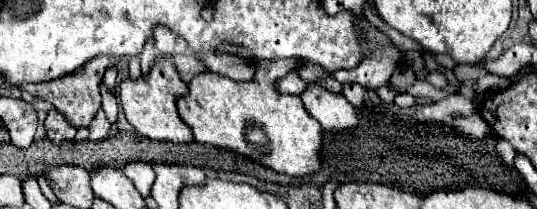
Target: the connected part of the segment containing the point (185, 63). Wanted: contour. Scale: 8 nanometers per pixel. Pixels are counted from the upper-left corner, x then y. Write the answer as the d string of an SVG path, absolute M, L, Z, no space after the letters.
M175 55L175 67L179 69L179 75L181 79L187 83L195 73L201 73L201 71L207 71L203 63L199 63L195 57L191 55Z

